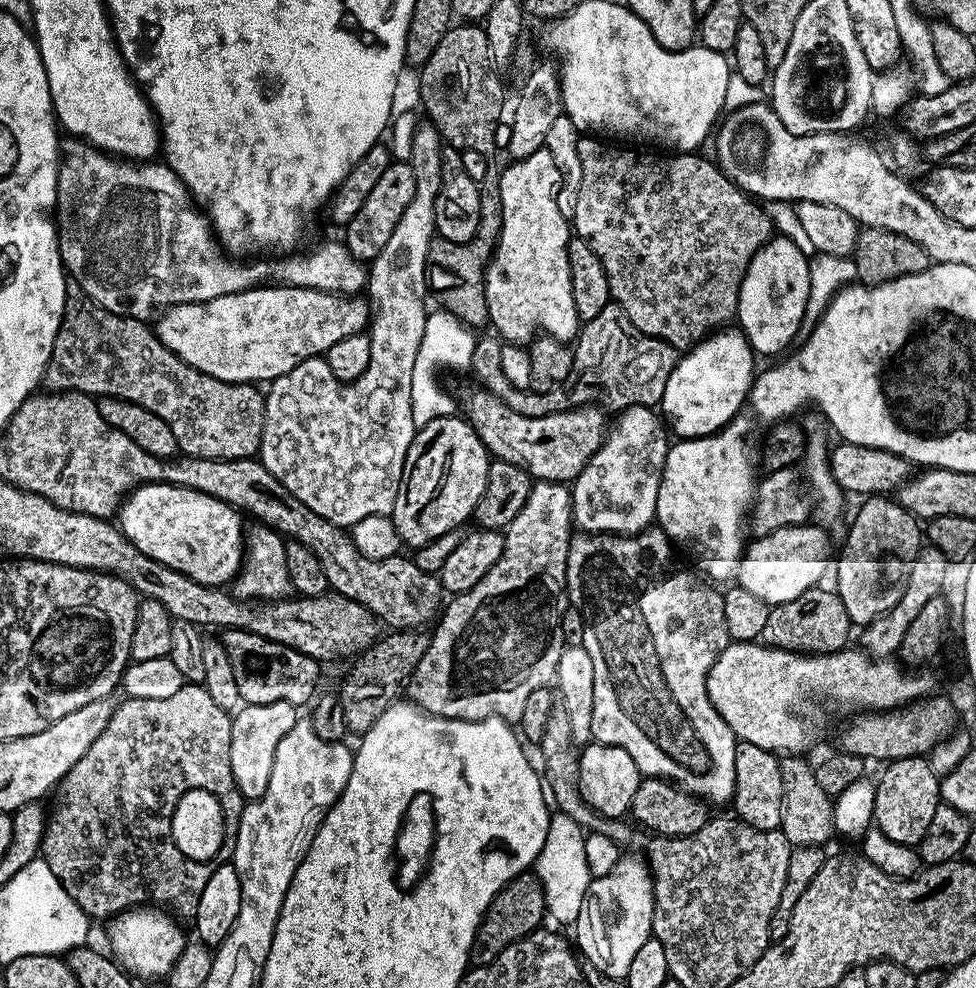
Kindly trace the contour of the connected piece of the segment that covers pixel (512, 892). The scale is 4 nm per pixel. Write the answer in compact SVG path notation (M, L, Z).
M531 871L521 872L493 898L484 911L472 943L471 963L479 966L494 962L494 958L498 958L498 954L502 954L506 946L537 931L543 925L540 924L543 920L546 920L543 886L538 876Z

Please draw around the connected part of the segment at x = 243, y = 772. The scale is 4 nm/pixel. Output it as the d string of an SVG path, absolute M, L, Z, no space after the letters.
M290 702L269 704L244 704L232 716L230 734L230 770L234 774L236 789L244 795L245 801L260 800L270 786L270 770L274 766L274 754L278 742L290 734L290 726L298 719L297 705Z

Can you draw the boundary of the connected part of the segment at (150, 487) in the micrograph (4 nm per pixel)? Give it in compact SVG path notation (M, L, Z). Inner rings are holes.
M142 484L139 488L135 488L133 492L128 493L126 499L121 503L118 509L118 527L120 531L124 533L128 541L142 554L146 554L150 558L154 558L158 562L162 562L166 566L178 570L182 574L194 578L194 582L213 586L227 585L236 579L236 574L240 571L240 565L246 551L246 524L243 524L240 519L242 519L241 513L233 508L231 504L222 502L218 498L208 496L204 492L199 492L193 488L180 488L177 484Z

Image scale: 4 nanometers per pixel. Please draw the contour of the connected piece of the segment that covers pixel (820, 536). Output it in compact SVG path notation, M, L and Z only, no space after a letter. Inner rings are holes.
M815 523L799 524L798 526L790 526L782 530L774 530L774 534L766 534L765 536L756 536L755 539L745 547L743 556L740 557L740 566L738 569L738 584L739 587L750 590L750 594L756 595L757 598L762 598L762 602L766 602L770 606L781 604L782 602L794 602L794 598L798 598L798 594L806 594L806 590L817 587L821 583L820 580L824 576L824 571L829 571L830 560L828 564L828 536L820 528L815 528Z

